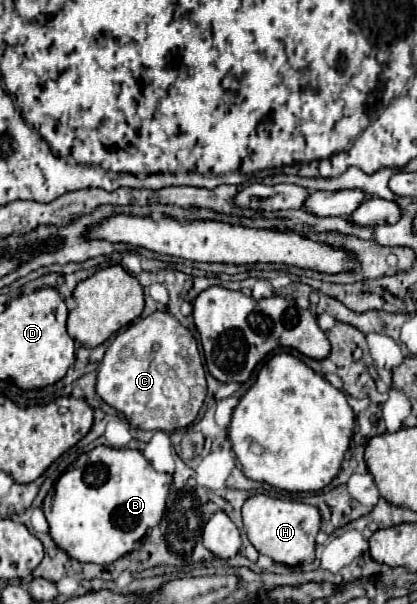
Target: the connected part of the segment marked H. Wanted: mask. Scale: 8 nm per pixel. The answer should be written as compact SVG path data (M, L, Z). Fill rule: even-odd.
M256 494L249 497L243 505L243 525L247 539L253 547L271 557L275 563L283 565L301 565L311 563L315 559L315 535L319 531L321 515L319 509L305 503L283 501L265 494Z

